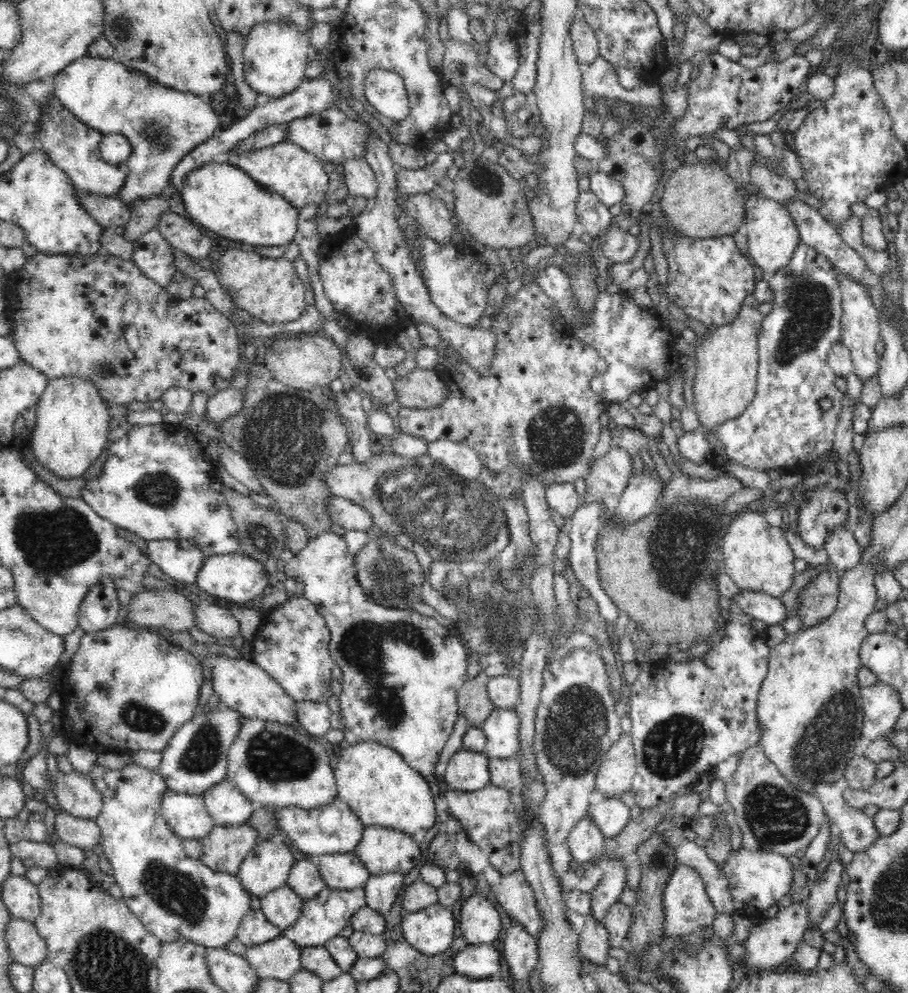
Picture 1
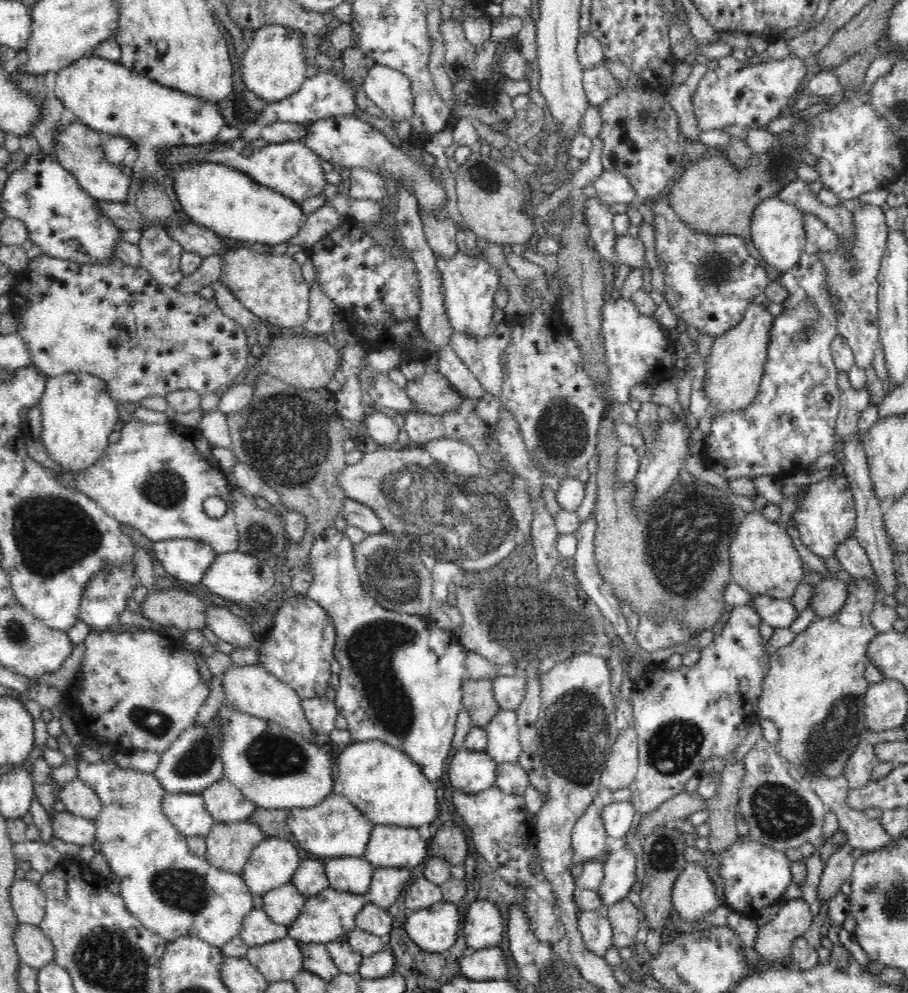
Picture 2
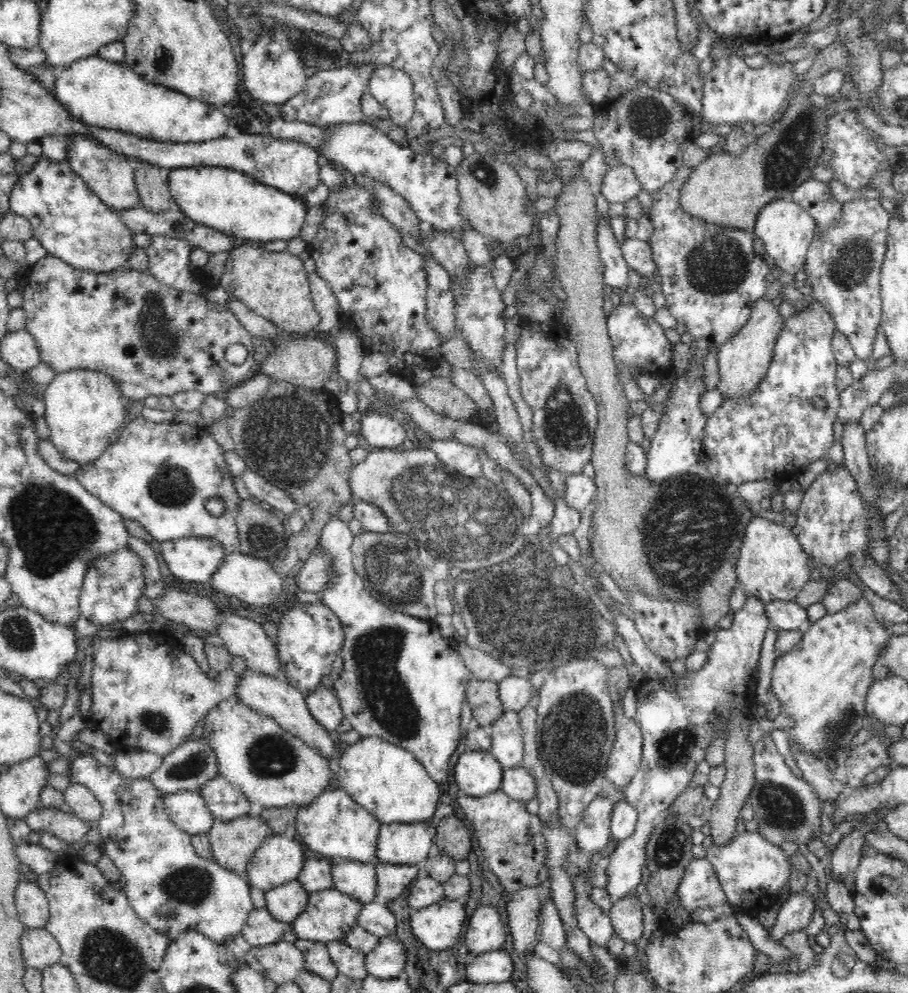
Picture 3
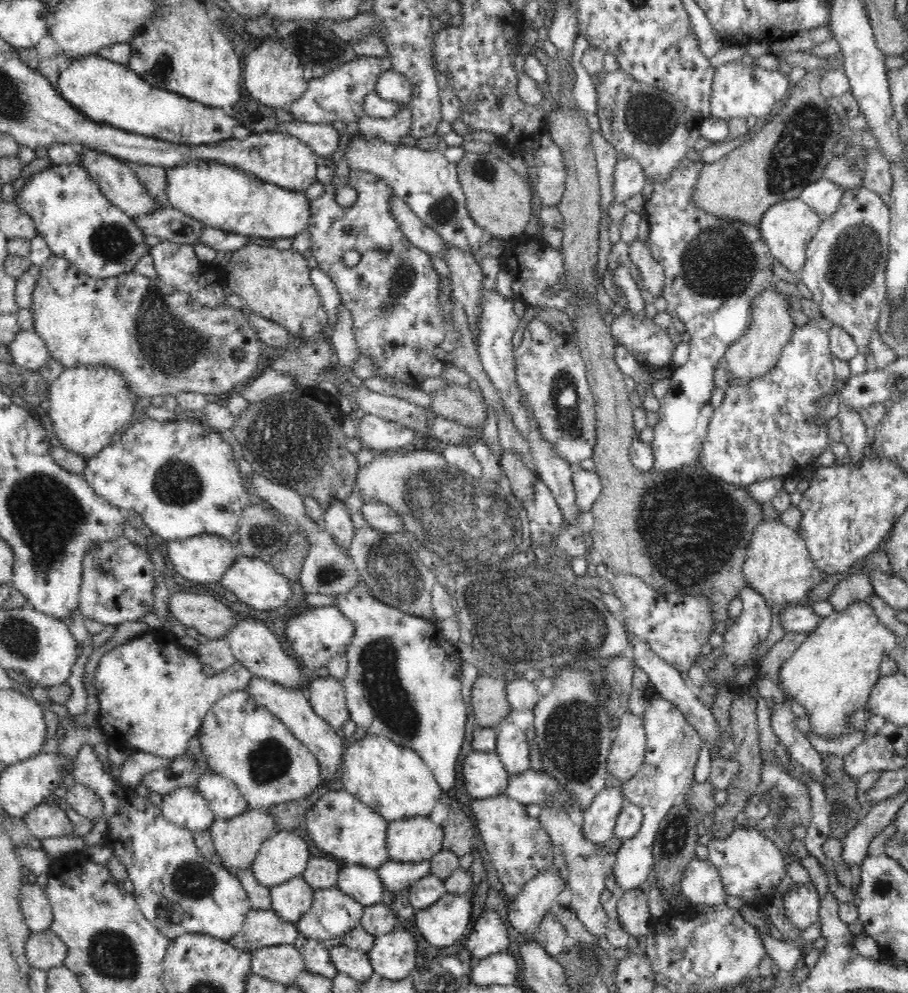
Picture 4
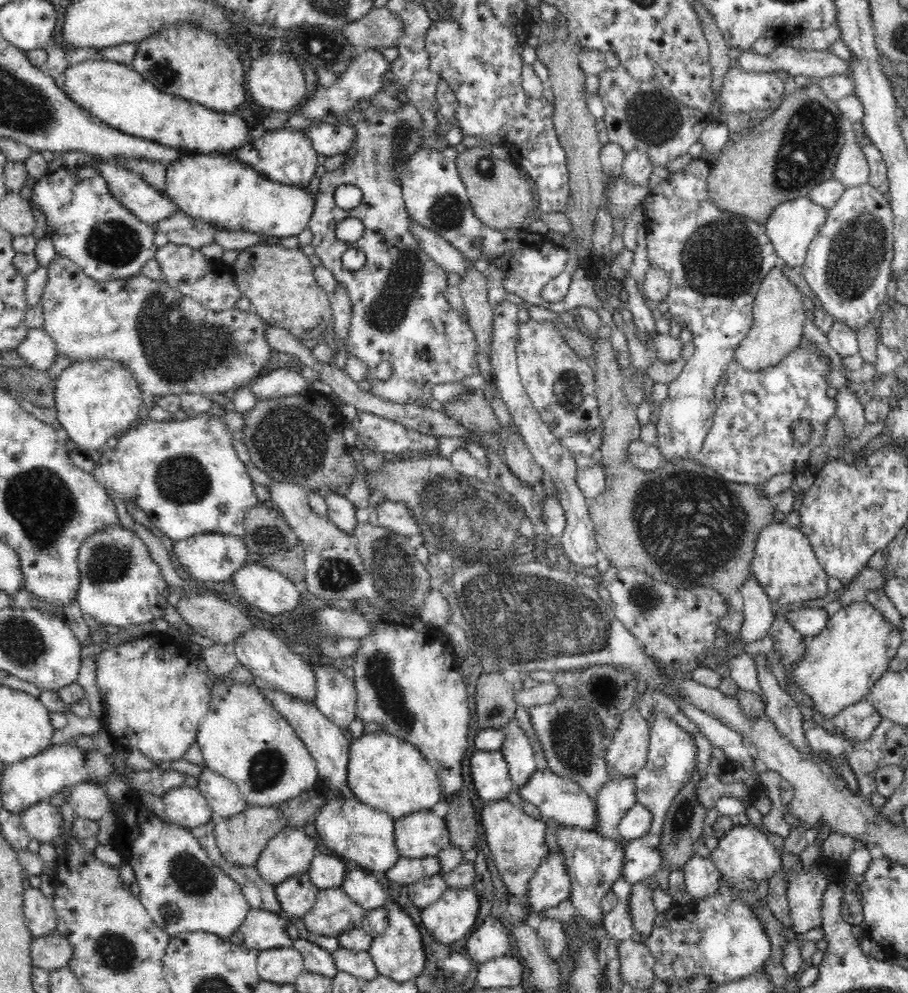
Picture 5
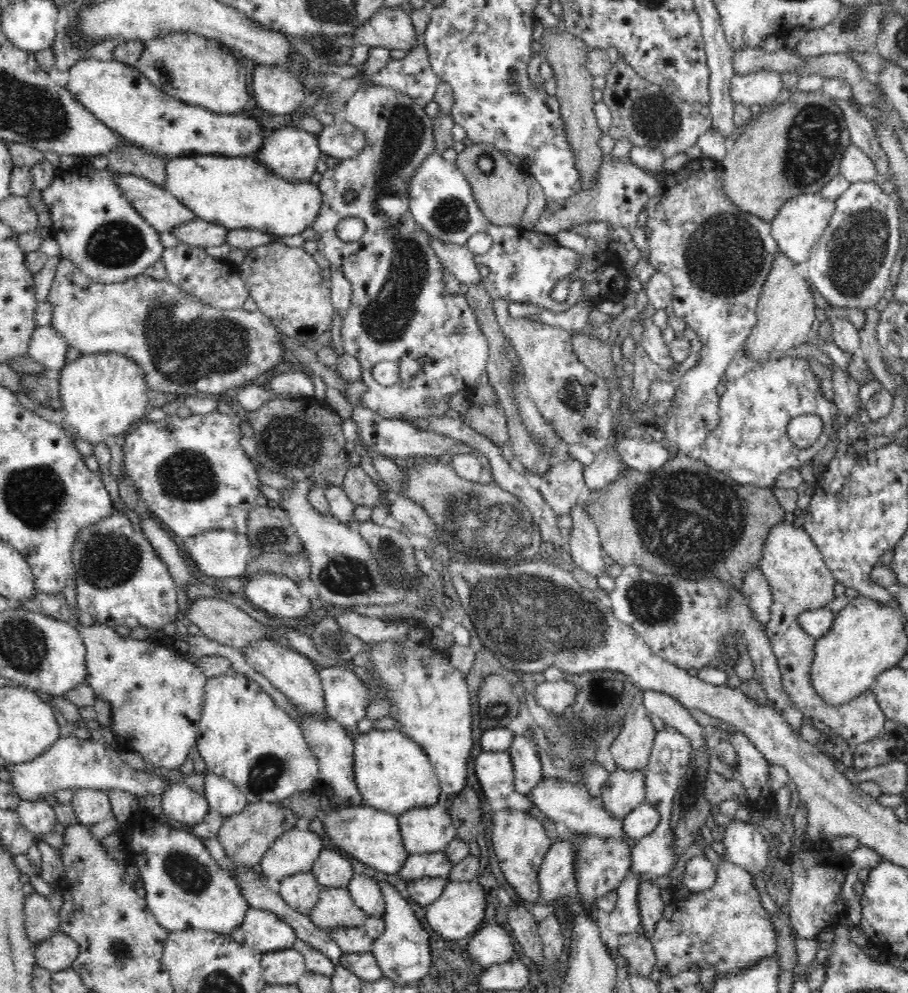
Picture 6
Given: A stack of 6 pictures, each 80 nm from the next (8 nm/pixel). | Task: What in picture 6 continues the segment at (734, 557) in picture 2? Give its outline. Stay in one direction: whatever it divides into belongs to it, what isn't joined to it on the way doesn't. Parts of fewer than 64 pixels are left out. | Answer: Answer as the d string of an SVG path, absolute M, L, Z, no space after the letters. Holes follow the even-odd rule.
M778 523L766 537L762 559L757 566L766 577L773 594L770 620L765 631L771 642L781 672L782 687L798 711L810 718L810 724L819 731L837 739L850 742L851 748L873 739L883 728L887 716L877 703L873 689L865 690L845 705L830 706L815 691L810 682L810 667L815 655L815 639L799 626L797 614L805 610L816 610L829 606L836 598L834 584L837 580L824 562L822 553L814 544L812 537L793 524Z

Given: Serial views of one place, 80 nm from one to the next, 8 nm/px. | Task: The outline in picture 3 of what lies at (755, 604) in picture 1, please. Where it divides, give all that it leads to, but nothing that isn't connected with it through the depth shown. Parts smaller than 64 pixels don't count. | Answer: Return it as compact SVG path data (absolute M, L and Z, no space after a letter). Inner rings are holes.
M775 600L765 603L765 611L771 627L782 630L803 630L810 626L806 609L795 601Z

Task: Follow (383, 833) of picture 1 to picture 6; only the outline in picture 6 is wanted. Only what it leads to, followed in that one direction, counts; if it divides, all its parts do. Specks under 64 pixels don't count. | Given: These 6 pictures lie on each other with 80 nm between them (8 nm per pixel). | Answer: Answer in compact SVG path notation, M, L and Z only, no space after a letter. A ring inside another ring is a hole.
M435 804L406 812L399 822L404 848L410 855L442 852L456 837L449 810Z

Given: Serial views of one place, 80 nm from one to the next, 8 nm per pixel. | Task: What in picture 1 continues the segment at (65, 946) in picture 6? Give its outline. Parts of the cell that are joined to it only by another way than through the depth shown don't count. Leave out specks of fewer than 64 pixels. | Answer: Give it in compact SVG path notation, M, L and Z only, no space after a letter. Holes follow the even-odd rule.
M12 917L6 927L6 942L8 950L14 961L27 967L38 967L42 962L47 960L46 941L38 934L34 923L27 920Z

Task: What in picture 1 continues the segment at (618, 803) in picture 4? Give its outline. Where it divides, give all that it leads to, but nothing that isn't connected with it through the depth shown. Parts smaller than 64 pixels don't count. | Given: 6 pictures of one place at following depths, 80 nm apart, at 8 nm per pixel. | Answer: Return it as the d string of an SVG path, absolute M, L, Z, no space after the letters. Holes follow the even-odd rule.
M590 816L582 818L568 836L568 846L574 866L586 865L592 858L601 858L606 853L606 837Z

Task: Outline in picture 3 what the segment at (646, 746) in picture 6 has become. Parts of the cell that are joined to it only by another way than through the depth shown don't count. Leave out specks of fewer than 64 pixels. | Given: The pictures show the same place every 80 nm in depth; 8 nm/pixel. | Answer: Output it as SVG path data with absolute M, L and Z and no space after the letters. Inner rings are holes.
M629 718L628 722L617 729L616 740L604 771L605 781L616 788L626 787L637 774L642 763L643 734L638 721Z

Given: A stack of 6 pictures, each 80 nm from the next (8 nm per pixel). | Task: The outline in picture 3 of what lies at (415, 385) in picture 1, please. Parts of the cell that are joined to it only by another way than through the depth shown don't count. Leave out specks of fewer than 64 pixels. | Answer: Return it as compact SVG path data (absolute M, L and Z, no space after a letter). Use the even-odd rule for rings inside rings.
M433 376L419 386L414 385L416 396L438 415L456 420L471 421L478 416L478 405L450 377Z

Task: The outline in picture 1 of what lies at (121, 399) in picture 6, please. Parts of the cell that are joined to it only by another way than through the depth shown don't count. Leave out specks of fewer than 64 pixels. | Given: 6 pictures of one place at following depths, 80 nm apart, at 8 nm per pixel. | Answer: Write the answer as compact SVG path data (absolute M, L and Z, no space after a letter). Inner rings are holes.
M62 376L49 380L46 390L39 398L35 407L37 412L36 426L29 435L26 443L31 446L35 459L44 468L60 478L78 478L82 476L100 456L102 450L108 446L108 426L111 421L108 406L99 395L95 384L79 376Z

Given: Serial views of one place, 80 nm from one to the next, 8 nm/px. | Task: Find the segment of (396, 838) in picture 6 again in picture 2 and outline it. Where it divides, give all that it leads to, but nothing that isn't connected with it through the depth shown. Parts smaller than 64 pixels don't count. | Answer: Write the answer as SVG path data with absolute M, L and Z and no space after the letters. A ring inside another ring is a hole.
M332 792L331 796L313 807L291 808L290 814L288 814L287 827L287 833L296 838L300 848L306 850L306 852L316 854L319 859L323 859L330 857L363 857L374 825L346 797L338 792Z

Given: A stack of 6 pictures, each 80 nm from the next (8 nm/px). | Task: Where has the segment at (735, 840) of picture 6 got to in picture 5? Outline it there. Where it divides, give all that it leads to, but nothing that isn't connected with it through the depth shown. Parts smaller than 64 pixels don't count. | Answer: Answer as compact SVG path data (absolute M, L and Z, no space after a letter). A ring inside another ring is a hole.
M734 826L718 841L718 846L708 857L718 867L721 878L734 890L742 892L756 890L764 880L769 880L782 868L781 851L768 842L766 831L753 826Z

